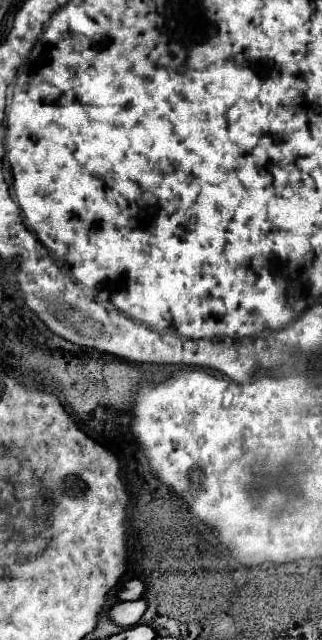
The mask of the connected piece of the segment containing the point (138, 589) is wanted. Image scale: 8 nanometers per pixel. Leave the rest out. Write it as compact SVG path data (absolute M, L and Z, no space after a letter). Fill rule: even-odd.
M133 578L125 582L123 588L119 590L119 600L139 600L143 592L145 592L145 584L139 578Z

